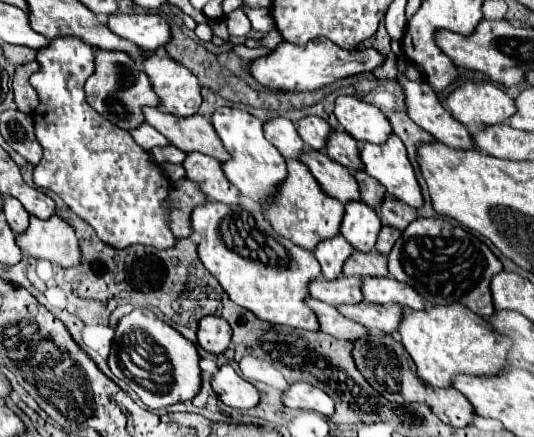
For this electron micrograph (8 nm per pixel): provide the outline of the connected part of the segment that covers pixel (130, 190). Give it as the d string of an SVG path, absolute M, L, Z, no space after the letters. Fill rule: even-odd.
M57 37L47 49L37 51L39 71L29 77L31 87L39 95L35 109L35 137L43 147L43 159L33 169L33 183L41 189L57 193L67 207L87 221L97 237L115 249L127 249L131 245L147 245L155 249L175 247L177 239L169 229L169 181L161 167L143 151L129 131L111 125L85 101L83 85L95 71L95 55L89 45L83 45L77 37Z

